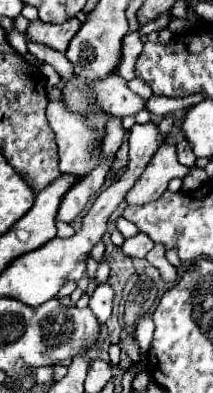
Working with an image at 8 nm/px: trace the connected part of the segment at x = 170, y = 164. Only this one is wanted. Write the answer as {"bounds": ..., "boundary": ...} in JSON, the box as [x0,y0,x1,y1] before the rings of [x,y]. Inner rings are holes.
{"bounds":[126,143,190,205],"boundary":[[[166,143],[152,157],[150,165],[142,173],[142,177],[136,181],[136,185],[128,191],[126,201],[134,203],[134,205],[144,205],[144,203],[156,201],[166,191],[168,181],[172,177],[184,177],[188,173],[190,173],[190,169],[182,167],[182,163],[178,163],[176,147]]]}

